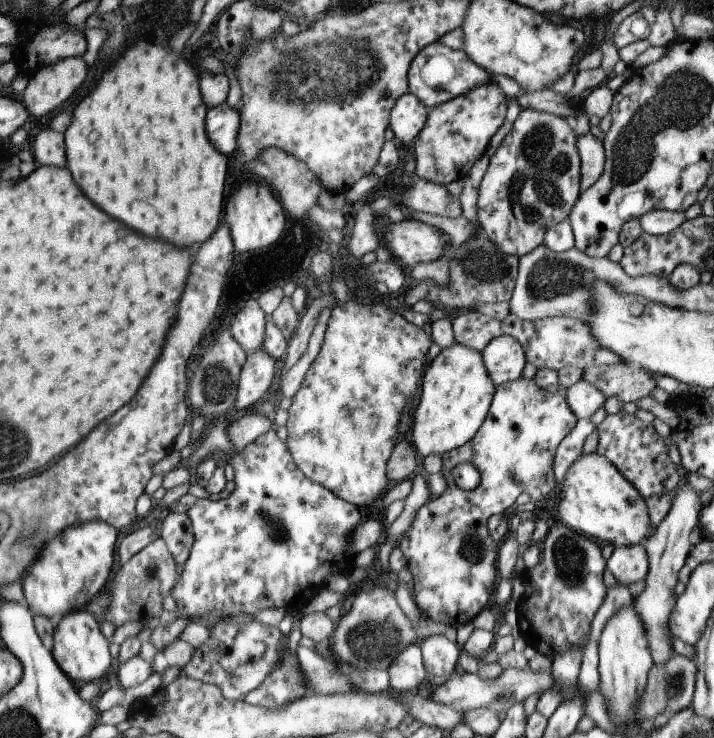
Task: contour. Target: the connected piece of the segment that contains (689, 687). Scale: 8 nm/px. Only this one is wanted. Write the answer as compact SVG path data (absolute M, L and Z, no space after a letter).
M682 655L672 656L666 664L654 664L648 675L648 684L642 694L642 700L636 702L638 717L645 721L652 722L658 714L676 714L691 706L696 686L696 664L693 659Z

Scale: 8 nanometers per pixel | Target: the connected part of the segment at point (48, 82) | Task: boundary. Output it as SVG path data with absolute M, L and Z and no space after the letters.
M84 56L64 58L64 60L58 60L56 64L42 66L42 68L28 78L29 82L22 94L21 102L30 114L34 114L38 118L46 116L50 112L56 112L86 82L86 76L88 76L88 70L86 70Z

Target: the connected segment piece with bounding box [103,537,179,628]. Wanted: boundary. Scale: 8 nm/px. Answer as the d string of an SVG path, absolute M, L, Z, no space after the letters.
M156 538L136 556L132 556L116 573L112 587L110 587L112 600L106 612L103 612L104 620L112 622L116 628L132 621L149 623L152 618L162 614L164 598L171 594L178 579L174 556L170 554L164 539Z

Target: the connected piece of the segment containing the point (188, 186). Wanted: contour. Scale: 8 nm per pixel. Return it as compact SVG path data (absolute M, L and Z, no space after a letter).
M162 28L157 29L161 29L158 34L146 35L146 40L156 40L154 44L138 42L132 46L73 110L74 120L66 130L68 170L80 190L100 210L108 212L108 216L120 220L130 230L152 240L192 248L206 242L220 222L230 188L226 180L230 158L220 156L206 138L206 106L198 92L196 70L178 54L170 54L164 40L166 33Z

